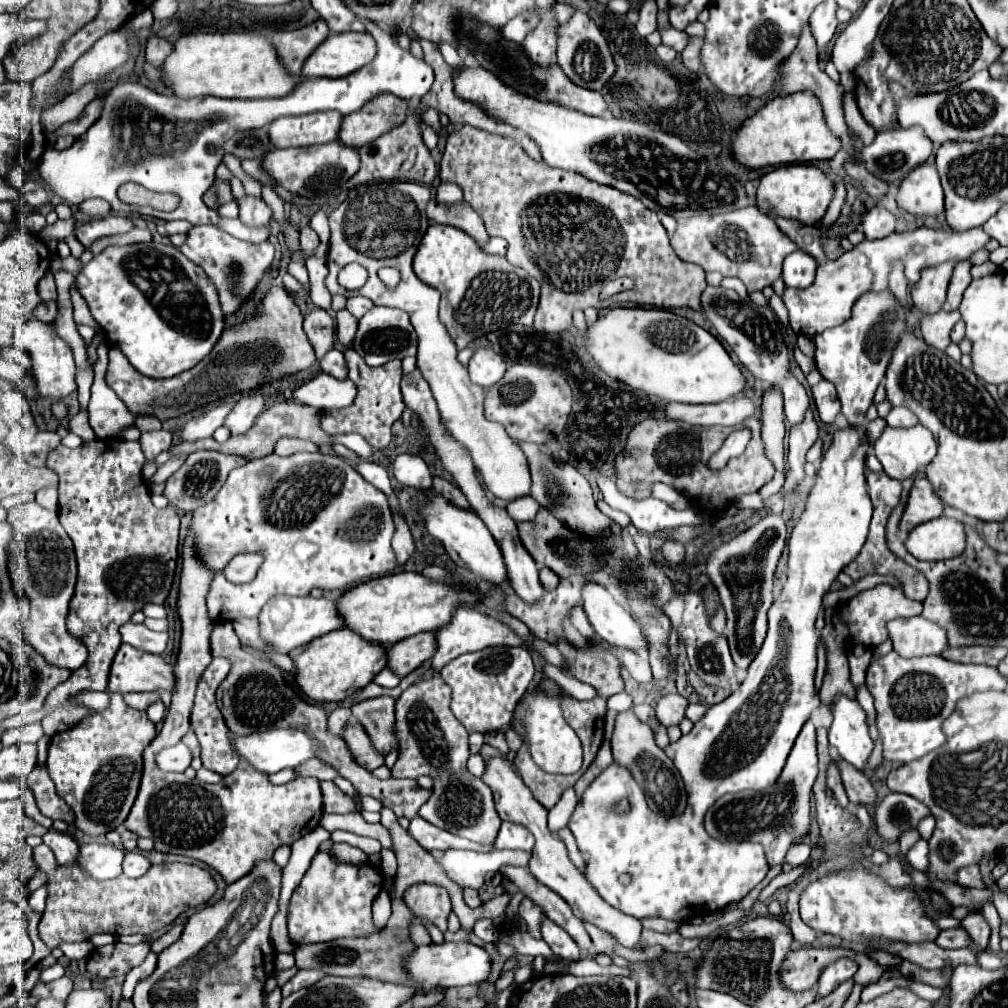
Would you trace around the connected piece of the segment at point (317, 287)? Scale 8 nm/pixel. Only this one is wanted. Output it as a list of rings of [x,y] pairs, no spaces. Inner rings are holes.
[[[324,281],[322,283],[310,283],[310,298],[318,307],[329,310],[331,308],[332,296],[327,290]]]

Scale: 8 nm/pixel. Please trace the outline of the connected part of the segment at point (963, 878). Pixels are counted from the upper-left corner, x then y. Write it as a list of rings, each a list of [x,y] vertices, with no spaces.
[[[970,865],[970,867],[964,867],[958,871],[958,885],[962,887],[978,887],[978,889],[984,889],[986,883],[982,879],[982,873],[980,873],[980,867],[978,865]]]

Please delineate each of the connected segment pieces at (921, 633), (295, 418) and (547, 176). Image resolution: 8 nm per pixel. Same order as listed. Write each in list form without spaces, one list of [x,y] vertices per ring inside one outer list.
[[[922,615],[894,619],[886,627],[894,651],[904,658],[940,655],[942,649],[948,647],[946,631]]]
[[[274,403],[270,409],[266,409],[258,415],[258,421],[244,435],[230,437],[226,443],[216,443],[212,437],[200,439],[200,441],[194,441],[194,443],[178,443],[178,445],[172,445],[168,451],[174,457],[174,455],[182,455],[182,453],[188,455],[188,453],[194,453],[194,451],[200,451],[200,449],[214,449],[214,451],[228,453],[228,455],[242,455],[242,457],[248,457],[248,459],[256,459],[256,457],[270,455],[274,451],[274,443],[278,441],[278,437],[284,437],[284,435],[298,437],[298,439],[310,439],[312,443],[316,443],[320,447],[322,445],[332,445],[332,435],[324,433],[322,427],[320,427],[320,411],[318,409],[298,405],[298,403]]]
[[[470,125],[454,129],[448,135],[446,151],[440,161],[440,181],[456,181],[464,191],[464,201],[484,219],[488,235],[504,237],[508,241],[506,259],[512,265],[526,269],[540,283],[540,305],[533,323],[536,333],[555,334],[570,329],[574,309],[602,309],[604,303],[598,299],[602,287],[622,275],[636,281],[642,307],[690,307],[700,311],[700,295],[706,287],[704,269],[682,261],[670,247],[666,229],[658,221],[656,213],[646,209],[628,193],[610,185],[594,183],[570,171],[548,167],[544,161],[532,161],[522,147],[510,139]]]

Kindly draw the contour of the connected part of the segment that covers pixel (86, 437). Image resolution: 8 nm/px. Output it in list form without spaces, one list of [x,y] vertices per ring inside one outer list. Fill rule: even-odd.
[[[80,411],[78,415],[74,415],[68,429],[70,429],[72,433],[76,433],[76,435],[82,439],[82,443],[96,439],[96,435],[94,435],[90,423],[88,423],[88,413],[86,413],[86,411]]]

